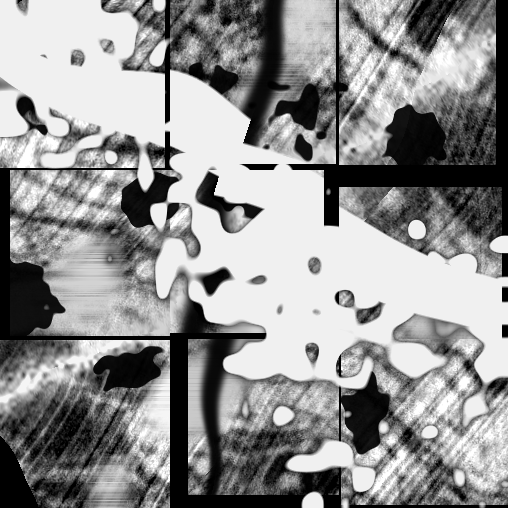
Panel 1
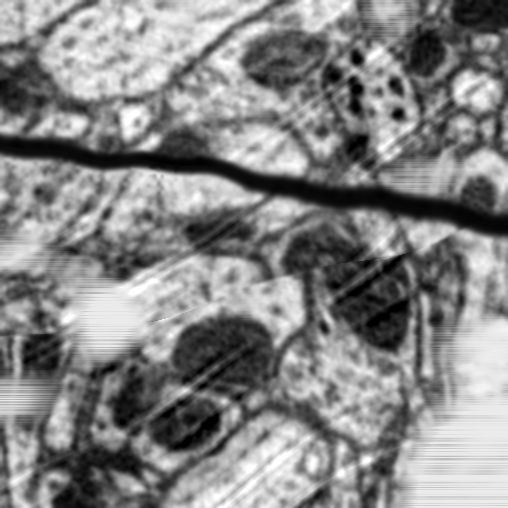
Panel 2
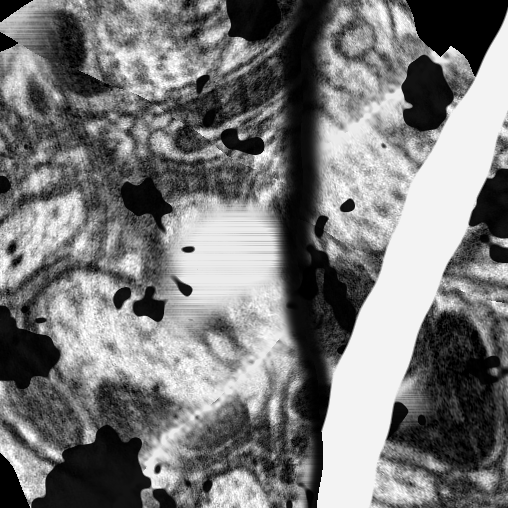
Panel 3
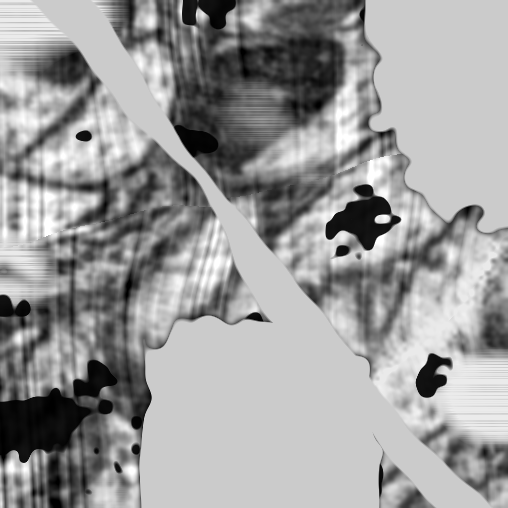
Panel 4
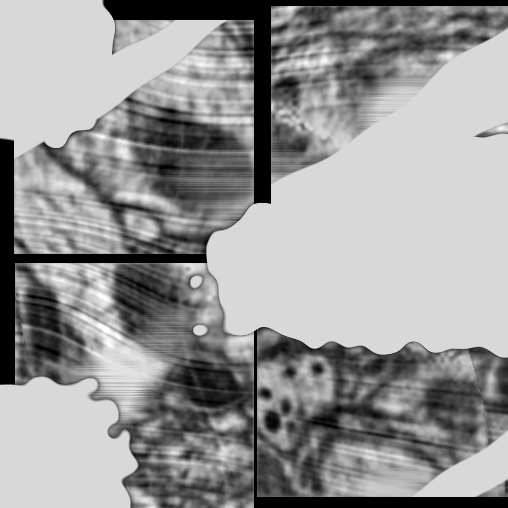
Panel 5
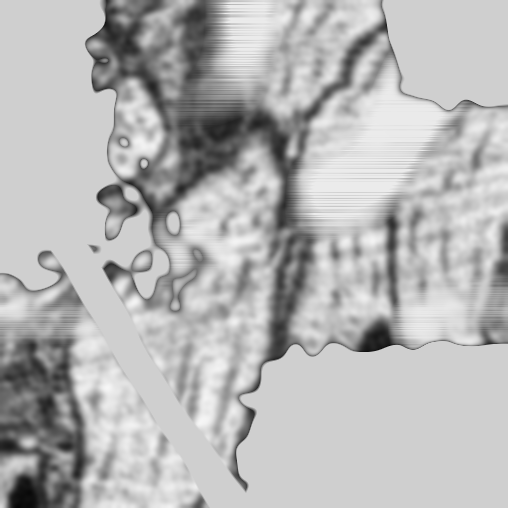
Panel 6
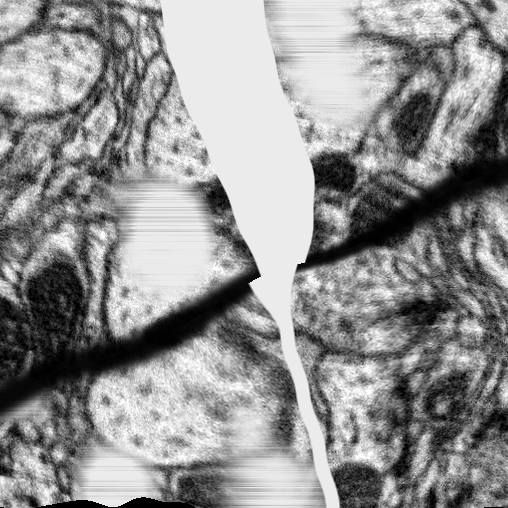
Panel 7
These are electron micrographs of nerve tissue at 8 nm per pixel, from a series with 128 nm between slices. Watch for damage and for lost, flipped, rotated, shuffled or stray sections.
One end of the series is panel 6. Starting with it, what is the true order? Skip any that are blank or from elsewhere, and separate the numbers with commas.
6, 1, 4, 3, 5, 2, 7

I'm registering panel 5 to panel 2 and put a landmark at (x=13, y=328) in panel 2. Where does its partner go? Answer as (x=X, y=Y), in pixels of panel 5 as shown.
(x=202, y=474)

